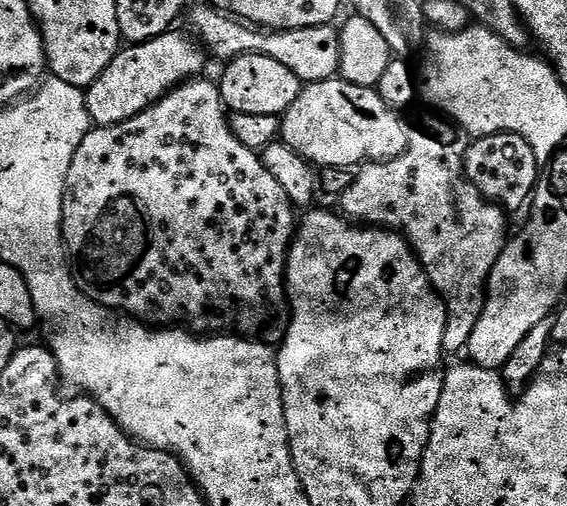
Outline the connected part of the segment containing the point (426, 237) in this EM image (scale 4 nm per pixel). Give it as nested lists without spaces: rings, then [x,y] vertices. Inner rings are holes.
[[[433,116],[423,124],[422,130],[410,131],[410,142],[402,155],[380,162],[367,162],[357,167],[351,183],[342,195],[341,213],[358,224],[401,232],[420,264],[426,269],[428,280],[442,296],[446,304],[446,327],[443,351],[447,355],[457,350],[465,351],[470,337],[486,307],[486,288],[496,260],[508,241],[506,234],[507,211],[485,198],[466,179],[466,153],[472,141],[471,135],[457,122],[445,116]]]

